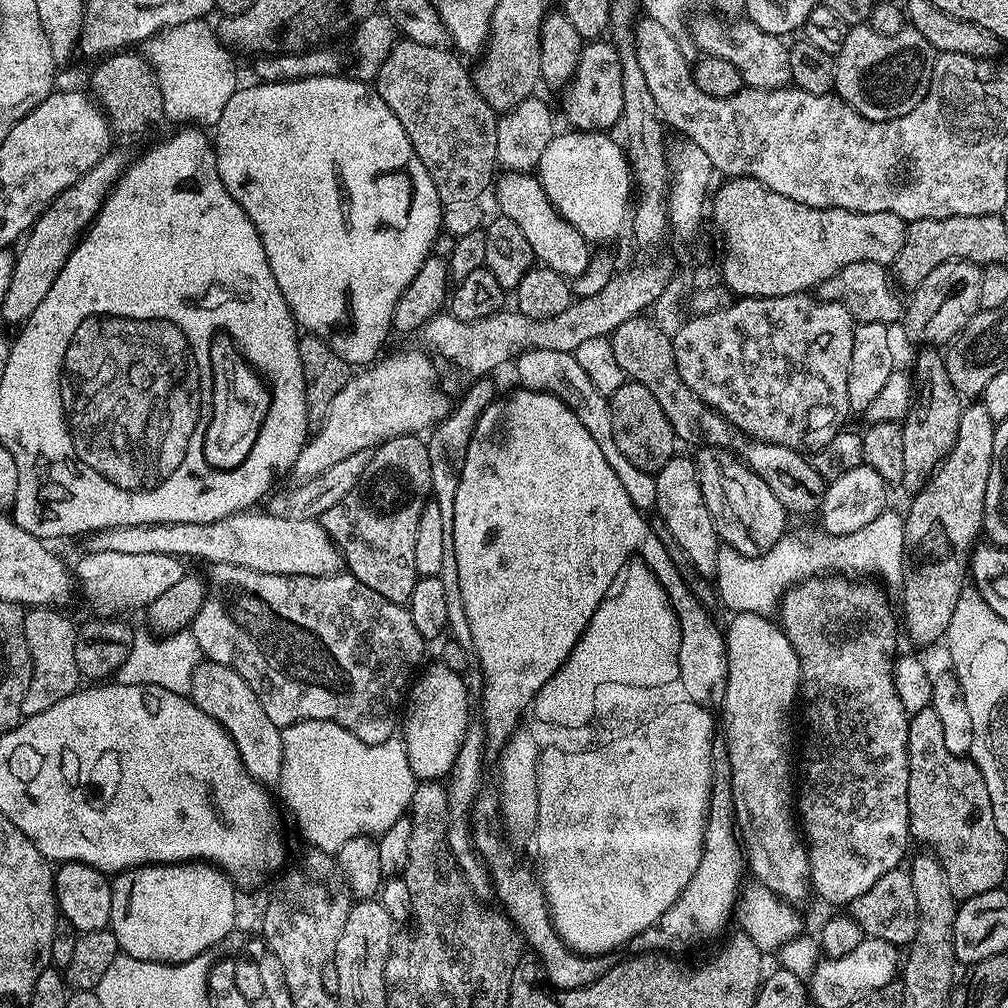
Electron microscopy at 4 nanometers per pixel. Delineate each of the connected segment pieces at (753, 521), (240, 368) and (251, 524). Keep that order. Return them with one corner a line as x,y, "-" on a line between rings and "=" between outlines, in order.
707,446
703,447
702,450
696,456
697,472
702,486
702,498
706,502
706,510
710,510
710,518
716,527
716,535
720,537
727,547
738,550
738,554
743,556
766,554
784,537
784,533
789,531
790,524
788,524
788,520
790,520
790,513
784,509
782,502
778,502
774,490
770,490
770,486
766,486
766,482
762,482
762,478
758,478
731,451
720,451
=
217,335
210,346
210,366
212,367
212,417
204,439
204,457
211,468
236,468
254,450
254,442
260,433
262,422
268,413
269,389
255,368
245,360
240,349
229,336
=
249,510
235,512
232,516
222,518
218,522
203,524
202,522
174,522
173,524
143,524
142,526
114,526
103,528
97,532
89,532
83,537
84,552
101,552
114,550
114,554
166,554
177,558
189,556
192,560
209,560
212,564
249,568
255,572
266,574
282,574
283,576
334,576
342,568
342,557
336,544
326,534
319,519
299,520
298,518
282,518
273,516
267,511

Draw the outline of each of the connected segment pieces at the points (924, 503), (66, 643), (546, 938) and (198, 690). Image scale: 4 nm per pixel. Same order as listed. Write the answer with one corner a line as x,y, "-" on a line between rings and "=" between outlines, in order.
982,402
969,404
961,411
952,448
924,487
911,497
912,505
904,516
904,620
918,640
941,639
947,633
958,594
966,586
964,571
969,571
976,535
979,537
984,527
986,482
994,458
997,421
986,414
=
32,606
24,613
24,629
26,630
26,646
32,655
32,677
30,686
26,690
26,698
22,698
22,710
25,717
30,717
50,710
50,706
55,706
57,702
62,702
62,698
77,691
81,687
82,677
78,670
78,662
74,662
74,646
78,628
75,623
72,625
70,617
63,616
60,610
52,606
=
539,879
534,884
524,884
524,888
516,888
516,884
512,884
512,896
508,896
508,908
512,908
512,916
516,916
520,924
524,924
524,932
528,932
528,936
536,936
536,948
540,948
541,952
550,958
548,964
552,971
551,987
557,990
585,988
598,982
601,972
609,972
617,964
615,955
586,956
583,952
573,951
571,944
564,943
564,939
552,926
552,909
548,906
548,894
=
202,662
192,679
190,698
196,703
198,710
210,714
210,718
228,732
245,771
254,781
264,786
275,785
279,781
282,770
282,729
270,722
266,710
262,710
262,702
258,702
254,690
250,690
242,674
238,674
230,666

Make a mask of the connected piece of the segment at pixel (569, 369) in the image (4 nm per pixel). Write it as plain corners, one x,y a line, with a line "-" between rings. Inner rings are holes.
530,348
527,352
520,353
514,361
516,376
519,383
525,388
535,392
548,392
552,396
558,397
563,404
590,430
594,442
602,446
602,454
606,454
606,462
614,469
614,474
618,474
618,482
626,489
626,495
630,497
630,502
641,510
652,510
656,507
656,478
655,475
646,470
640,470
633,463
628,462
614,440
614,425
612,423
611,406
609,397
601,394
598,386
590,382
590,377
586,375
586,370
578,366
575,355
562,350
544,350
542,348
-
649,508
649,509
648,509

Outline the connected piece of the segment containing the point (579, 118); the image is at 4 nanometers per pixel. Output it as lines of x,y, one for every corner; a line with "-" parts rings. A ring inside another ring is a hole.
601,38
585,43
578,66
574,70
571,80
568,81
564,92
564,116
568,119
567,127
577,132
603,132
615,129
621,120
624,110
622,100
622,62
617,45
607,44
607,39

